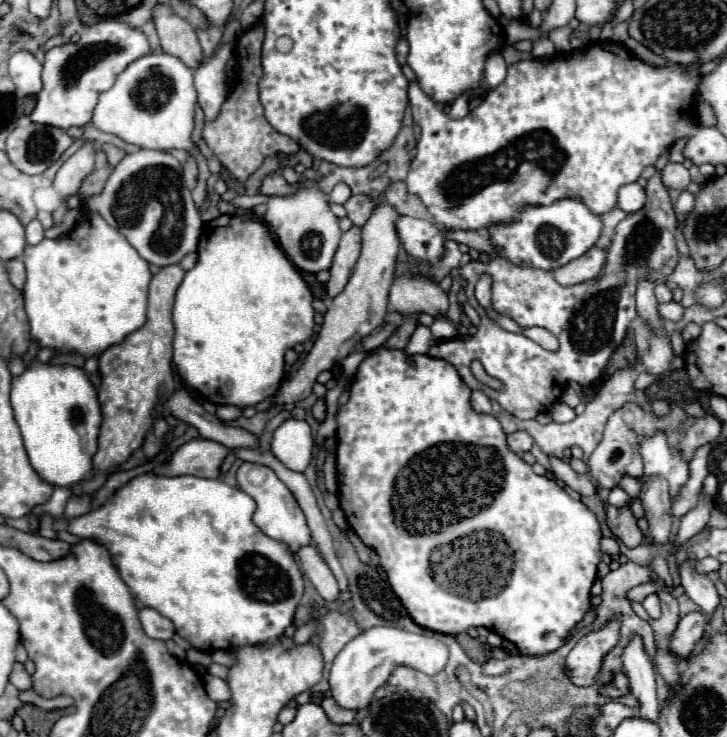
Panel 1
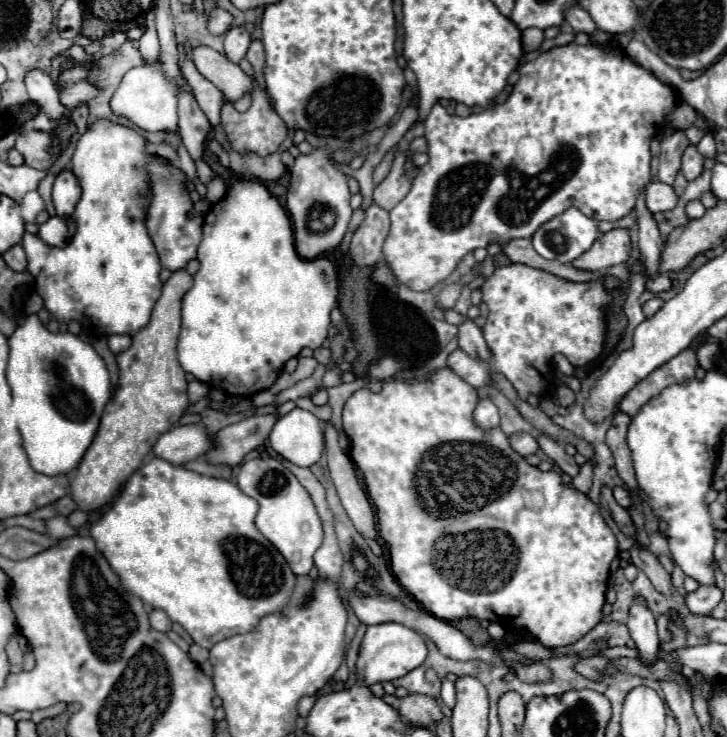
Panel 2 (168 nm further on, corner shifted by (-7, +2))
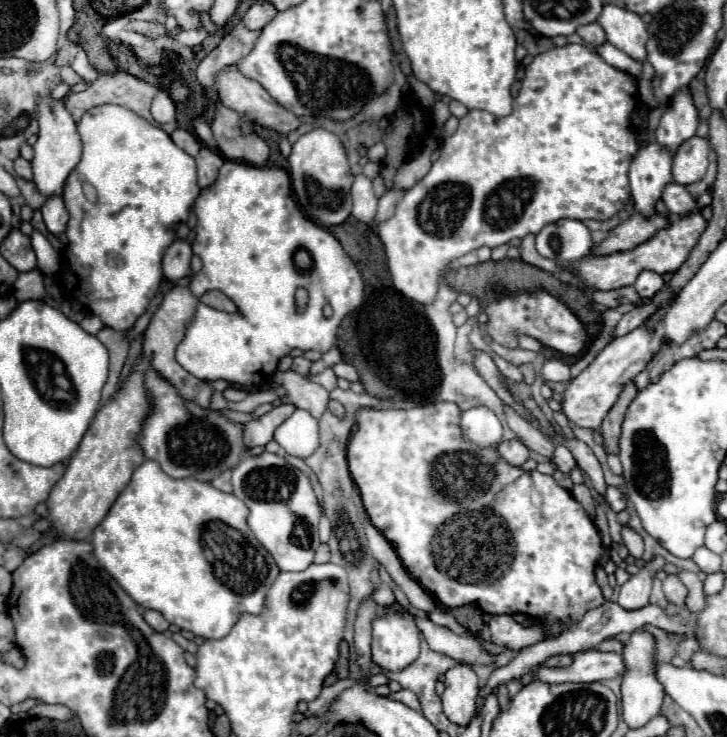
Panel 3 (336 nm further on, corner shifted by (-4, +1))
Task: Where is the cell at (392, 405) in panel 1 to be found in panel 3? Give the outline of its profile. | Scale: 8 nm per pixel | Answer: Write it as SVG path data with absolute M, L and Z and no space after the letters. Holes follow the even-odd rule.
M435 402L429 406L419 406L411 410L361 410L357 418L357 430L349 440L347 446L347 460L353 480L359 486L363 506L367 510L367 516L371 524L391 542L395 544L395 550L407 568L407 572L425 588L429 590L439 604L447 608L463 606L477 602L479 608L487 614L515 614L523 612L535 618L547 618L547 620L563 620L573 618L575 622L591 608L597 608L605 602L601 588L595 582L595 566L601 560L605 548L601 544L601 536L583 510L583 506L571 496L569 490L561 488L553 476L545 476L541 472L525 472L521 468L515 468L507 464L497 450L481 450L473 444L467 444L461 440L461 410L451 402Z

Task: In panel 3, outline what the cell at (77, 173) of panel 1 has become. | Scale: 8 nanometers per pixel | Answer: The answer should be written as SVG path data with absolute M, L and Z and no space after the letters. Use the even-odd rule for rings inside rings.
M51 196L45 200L43 208L41 208L41 214L43 214L43 220L45 220L45 226L47 230L53 234L53 236L61 236L67 228L67 220L69 220L69 214L65 210L65 204L61 200L61 196Z

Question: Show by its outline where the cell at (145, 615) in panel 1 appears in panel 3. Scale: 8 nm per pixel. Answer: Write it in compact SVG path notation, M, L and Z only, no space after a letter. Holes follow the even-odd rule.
M145 610L145 612L143 612L143 618L145 618L147 624L153 626L157 632L167 632L167 628L169 628L169 622L167 622L165 616L163 616L161 612L157 612L157 610Z

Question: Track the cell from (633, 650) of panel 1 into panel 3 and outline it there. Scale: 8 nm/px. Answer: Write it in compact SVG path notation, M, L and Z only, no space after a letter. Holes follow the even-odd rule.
M655 554L645 566L639 568L637 574L633 574L619 590L619 604L627 610L635 610L635 608L643 608L649 604L649 594L651 594L651 584L653 578L659 570L663 570L665 566L665 558Z

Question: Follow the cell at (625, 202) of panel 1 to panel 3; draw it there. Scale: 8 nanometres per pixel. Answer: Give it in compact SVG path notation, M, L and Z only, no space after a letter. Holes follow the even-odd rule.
M671 182L665 192L663 192L663 200L667 204L667 210L671 214L677 214L677 216L687 216L691 212L699 212L699 202L697 198L693 198L685 186L681 184L675 184Z

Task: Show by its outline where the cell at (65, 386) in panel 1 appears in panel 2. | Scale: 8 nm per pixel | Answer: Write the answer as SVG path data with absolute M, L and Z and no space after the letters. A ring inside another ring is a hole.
M28 315L16 327L14 335L8 339L10 359L6 369L8 385L12 387L12 407L10 417L16 421L26 455L34 471L44 475L70 475L82 461L86 449L96 437L100 417L110 401L110 377L102 357L92 345L70 333L50 333L38 319L38 315Z

